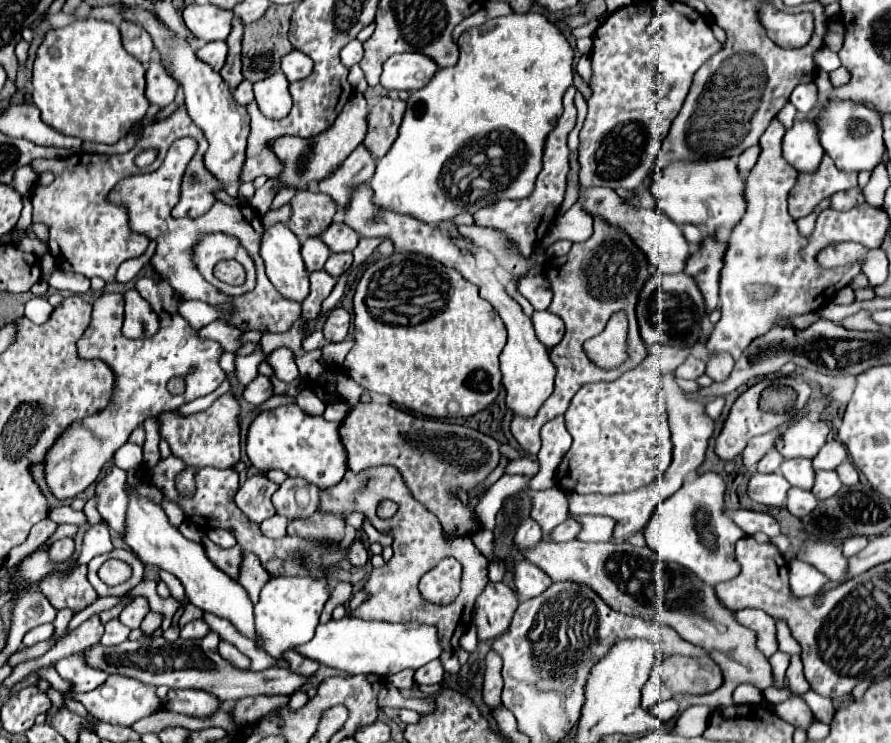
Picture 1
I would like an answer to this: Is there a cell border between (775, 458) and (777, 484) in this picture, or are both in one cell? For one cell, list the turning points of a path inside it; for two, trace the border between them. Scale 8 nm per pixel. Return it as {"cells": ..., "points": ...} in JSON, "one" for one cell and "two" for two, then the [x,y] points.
{"cells":"two","points":[[754,472],[762,474],[771,474],[779,471]]}

